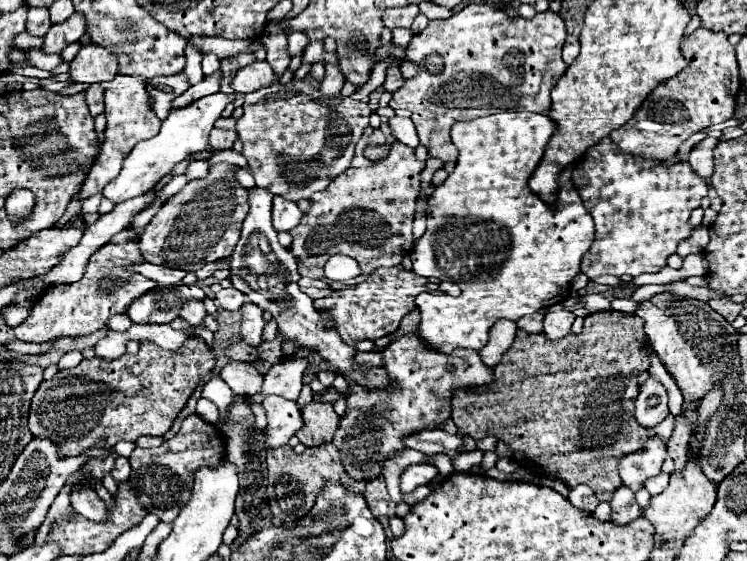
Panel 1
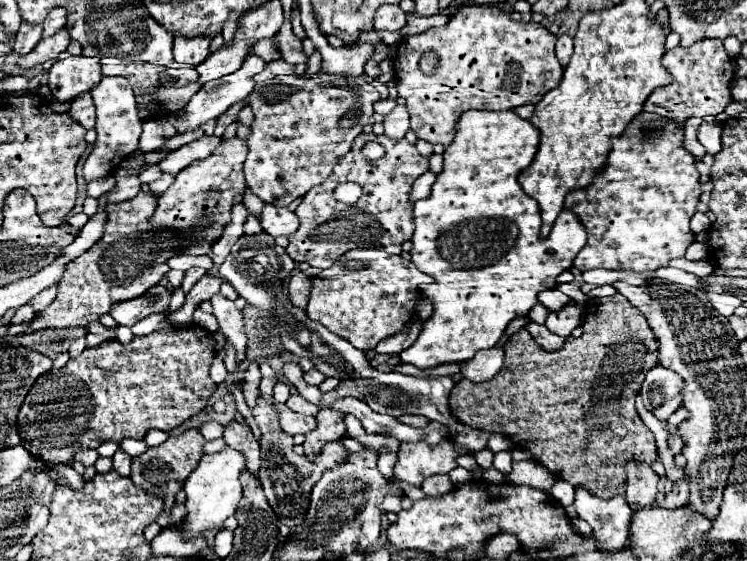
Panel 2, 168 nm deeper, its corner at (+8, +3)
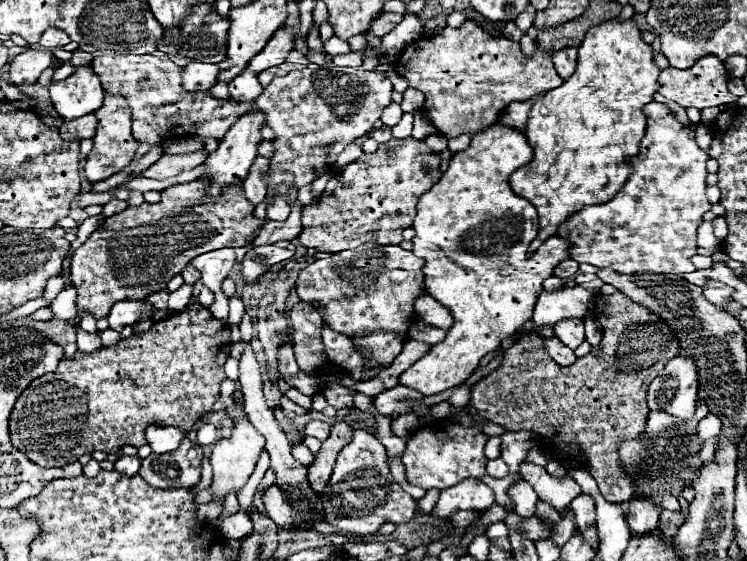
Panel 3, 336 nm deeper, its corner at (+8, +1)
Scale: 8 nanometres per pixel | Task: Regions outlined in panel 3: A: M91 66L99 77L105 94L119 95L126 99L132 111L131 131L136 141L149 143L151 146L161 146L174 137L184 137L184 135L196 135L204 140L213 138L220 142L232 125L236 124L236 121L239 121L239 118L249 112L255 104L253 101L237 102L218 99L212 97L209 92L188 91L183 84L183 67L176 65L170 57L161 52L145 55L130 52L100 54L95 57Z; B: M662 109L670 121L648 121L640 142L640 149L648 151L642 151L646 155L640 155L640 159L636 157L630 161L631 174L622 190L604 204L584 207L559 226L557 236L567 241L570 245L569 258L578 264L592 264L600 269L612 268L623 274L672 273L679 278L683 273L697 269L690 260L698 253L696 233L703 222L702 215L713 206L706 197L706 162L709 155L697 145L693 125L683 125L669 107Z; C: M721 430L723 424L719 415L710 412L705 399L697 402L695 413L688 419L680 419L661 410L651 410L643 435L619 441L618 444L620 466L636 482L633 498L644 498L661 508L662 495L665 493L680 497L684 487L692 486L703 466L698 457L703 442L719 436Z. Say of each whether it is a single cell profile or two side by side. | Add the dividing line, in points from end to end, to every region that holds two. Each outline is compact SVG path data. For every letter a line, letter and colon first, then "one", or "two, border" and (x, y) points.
A: one
B: one
C: two, border (709, 411), (696, 428), (696, 435), (703, 441)

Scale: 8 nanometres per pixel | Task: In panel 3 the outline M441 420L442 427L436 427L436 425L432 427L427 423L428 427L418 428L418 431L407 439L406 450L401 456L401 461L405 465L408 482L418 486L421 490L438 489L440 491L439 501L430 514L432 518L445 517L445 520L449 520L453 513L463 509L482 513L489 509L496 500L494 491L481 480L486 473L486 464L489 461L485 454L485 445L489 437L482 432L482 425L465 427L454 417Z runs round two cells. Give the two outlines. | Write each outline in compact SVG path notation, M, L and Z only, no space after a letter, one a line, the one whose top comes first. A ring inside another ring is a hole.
M454 417L441 420L442 427L432 427L427 423L428 427L418 428L414 435L410 435L401 456L408 482L421 490L438 489L441 492L464 479L481 479L486 473L489 459L485 454L485 445L489 437L482 432L482 425L465 427Z
M464 479L458 485L440 492L439 501L431 511L430 517L445 517L449 520L457 511L476 511L482 513L495 502L494 491L481 479Z

